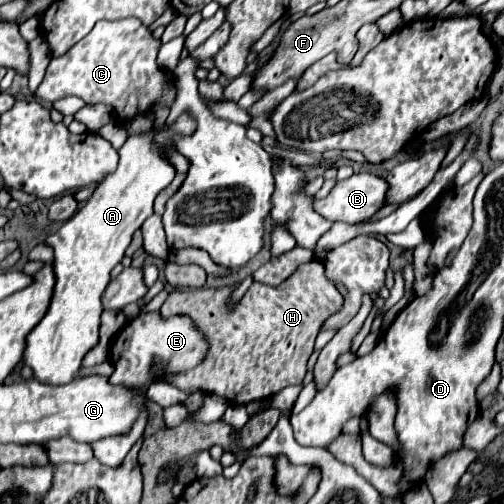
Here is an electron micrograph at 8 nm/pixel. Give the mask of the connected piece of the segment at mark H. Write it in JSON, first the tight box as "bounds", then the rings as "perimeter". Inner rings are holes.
{"bounds":[161,260,343,404],"perimeter":[[[311,260],[301,264],[283,284],[267,286],[267,284],[251,284],[245,292],[243,300],[237,308],[225,308],[225,302],[233,288],[217,288],[217,290],[173,290],[165,304],[161,306],[161,316],[189,316],[195,328],[205,336],[209,344],[209,356],[197,368],[181,374],[163,374],[165,382],[177,386],[185,392],[203,392],[203,394],[217,394],[227,398],[233,404],[245,404],[255,400],[267,400],[273,394],[281,392],[291,384],[299,384],[299,370],[305,370],[305,354],[309,354],[309,344],[315,342],[321,324],[335,312],[341,310],[343,298],[335,290],[335,286],[325,276],[325,266],[319,260]]]}

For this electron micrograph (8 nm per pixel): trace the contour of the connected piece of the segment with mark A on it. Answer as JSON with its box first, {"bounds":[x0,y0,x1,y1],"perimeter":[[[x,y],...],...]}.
{"bounds":[25,114,195,384],"perimeter":[[[181,114],[173,124],[163,124],[161,128],[153,126],[149,132],[143,134],[129,134],[129,140],[117,150],[119,164],[115,172],[109,172],[105,180],[101,180],[91,194],[91,198],[69,218],[55,234],[47,236],[45,244],[55,250],[55,292],[51,306],[45,314],[45,318],[33,328],[33,332],[27,336],[27,348],[25,348],[25,364],[33,368],[35,378],[43,384],[63,384],[77,376],[83,356],[99,342],[99,318],[103,312],[101,306],[101,294],[109,284],[111,270],[123,260],[127,246],[131,244],[133,232],[141,228],[141,224],[153,214],[153,200],[157,194],[167,188],[175,178],[175,168],[166,157],[169,150],[175,149],[173,140],[175,136],[189,136],[195,130],[195,120],[189,114]]]}

